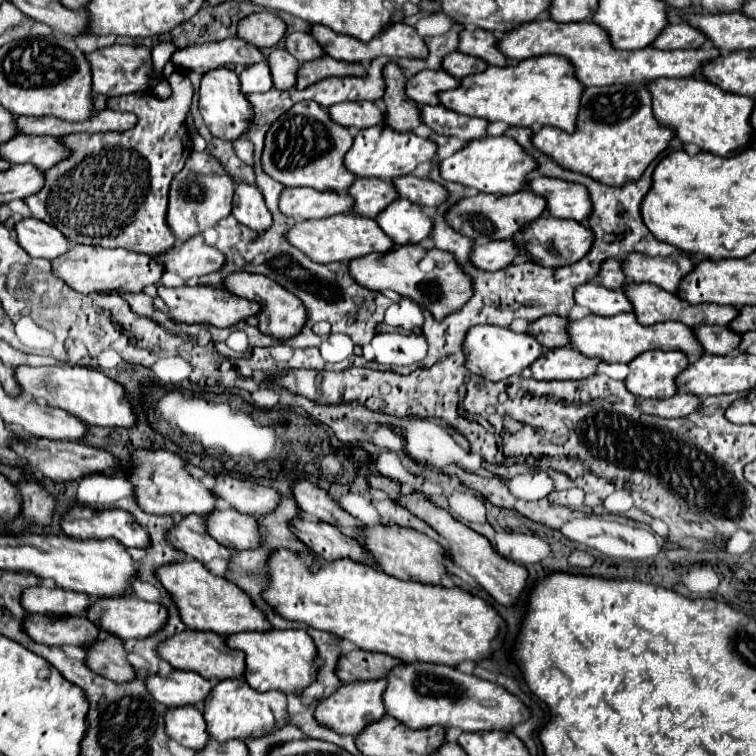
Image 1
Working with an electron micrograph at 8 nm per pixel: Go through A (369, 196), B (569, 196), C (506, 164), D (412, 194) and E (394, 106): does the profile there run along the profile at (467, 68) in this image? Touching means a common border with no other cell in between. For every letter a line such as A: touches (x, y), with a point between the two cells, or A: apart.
A: apart
B: apart
C: apart
D: apart
E: apart

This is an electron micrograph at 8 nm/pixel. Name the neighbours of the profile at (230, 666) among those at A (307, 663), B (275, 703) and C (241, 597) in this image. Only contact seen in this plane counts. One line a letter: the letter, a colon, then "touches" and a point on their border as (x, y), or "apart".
A: touches (238, 650)
B: touches (228, 679)
C: touches (206, 631)

